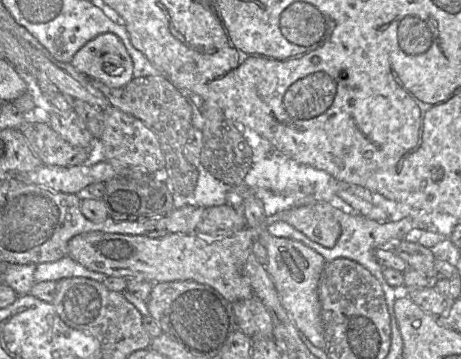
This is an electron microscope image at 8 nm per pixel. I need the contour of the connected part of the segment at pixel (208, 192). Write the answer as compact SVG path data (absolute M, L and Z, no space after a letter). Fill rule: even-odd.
M198 167L198 170L198 182L192 194L183 196L173 193L174 208L181 208L185 205L203 208L230 205L234 208L240 208L242 211L244 199L234 191L237 186L223 183L204 167Z

